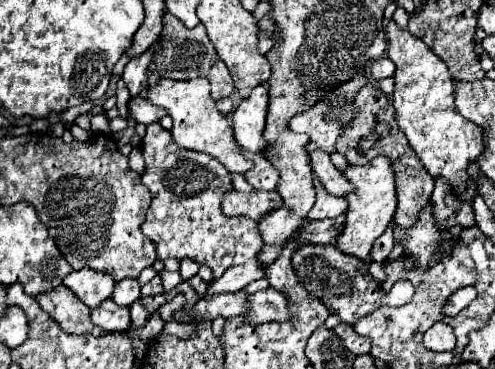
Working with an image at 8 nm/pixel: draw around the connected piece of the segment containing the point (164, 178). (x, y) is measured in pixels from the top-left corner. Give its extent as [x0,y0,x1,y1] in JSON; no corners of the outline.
[141,123,263,279]

